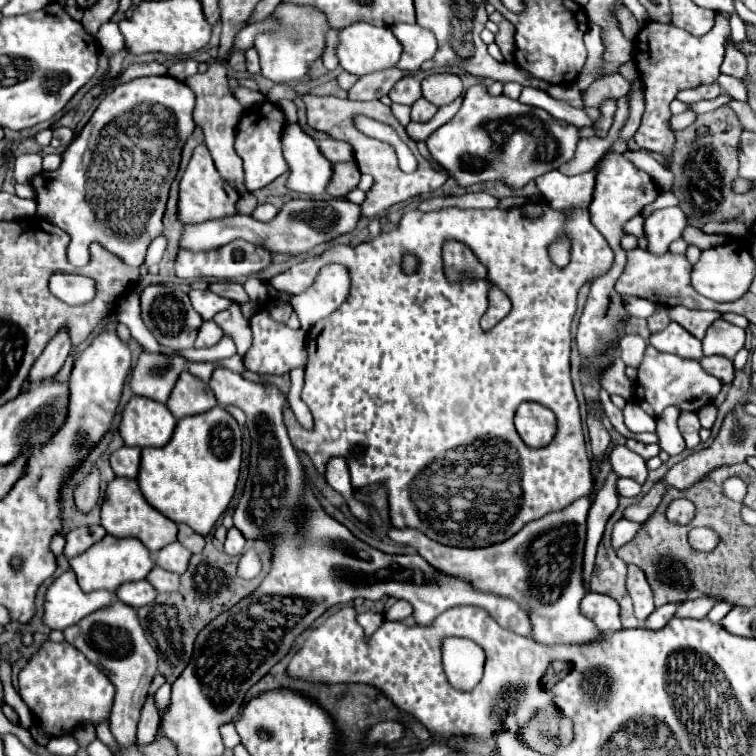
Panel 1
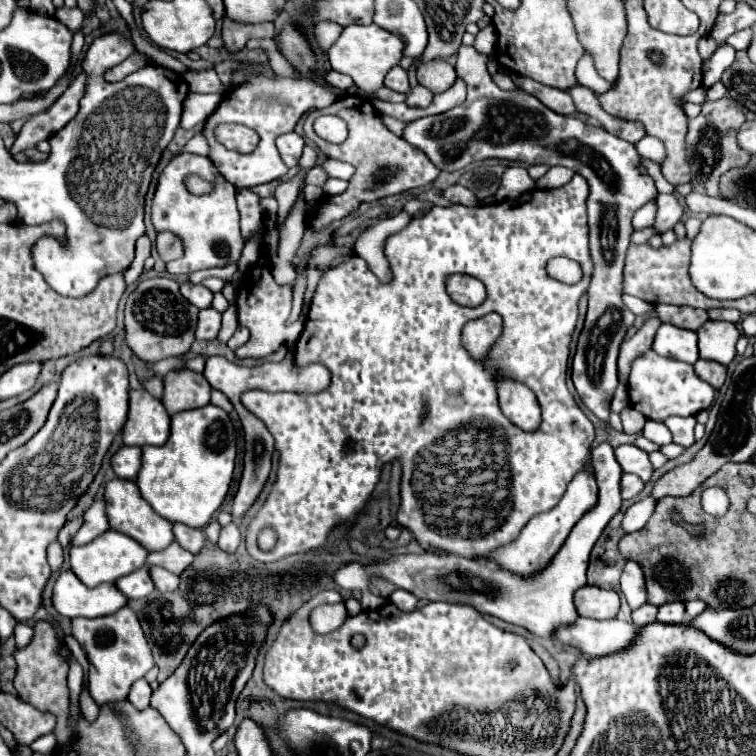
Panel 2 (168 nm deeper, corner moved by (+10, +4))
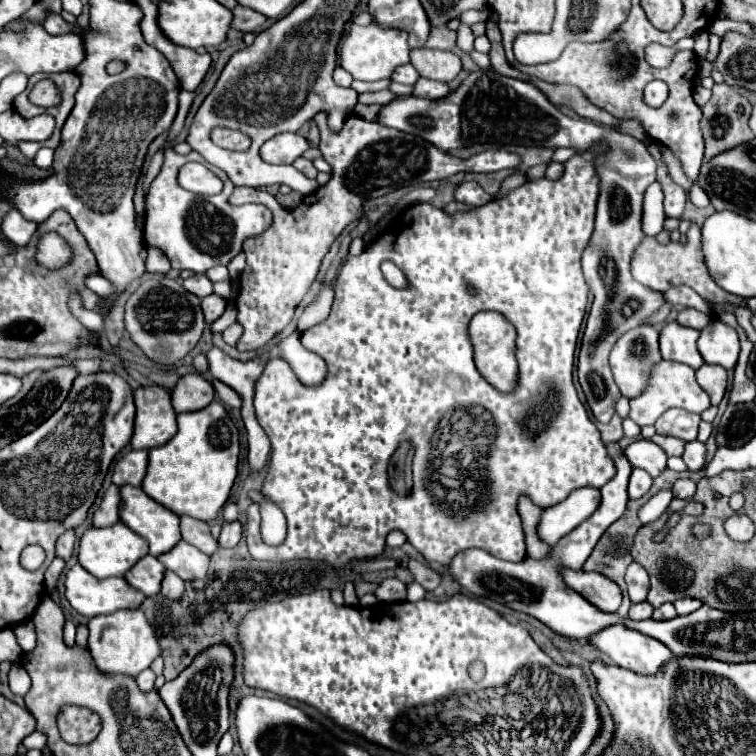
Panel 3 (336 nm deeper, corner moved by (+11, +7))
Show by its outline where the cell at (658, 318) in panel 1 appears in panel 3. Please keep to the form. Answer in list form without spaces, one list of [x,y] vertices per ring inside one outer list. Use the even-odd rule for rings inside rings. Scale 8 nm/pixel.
[[[643,325],[627,331],[615,343],[609,363],[623,397],[633,399],[641,393],[649,379],[649,369],[661,361],[657,339],[659,331],[651,325]]]

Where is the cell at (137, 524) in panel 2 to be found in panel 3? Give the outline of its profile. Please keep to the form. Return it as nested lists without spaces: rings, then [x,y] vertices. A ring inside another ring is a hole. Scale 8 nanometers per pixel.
[[[121,487],[119,517],[131,531],[149,543],[149,553],[155,557],[173,549],[181,539],[179,517],[149,499],[141,487]]]

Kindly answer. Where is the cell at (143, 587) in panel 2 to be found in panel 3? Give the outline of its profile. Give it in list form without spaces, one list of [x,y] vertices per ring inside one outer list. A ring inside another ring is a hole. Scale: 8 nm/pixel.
[[[145,555],[143,559],[139,559],[125,573],[125,579],[127,579],[127,583],[131,587],[135,587],[137,591],[141,591],[143,595],[153,595],[161,587],[163,573],[165,573],[165,567],[159,563],[159,559],[153,557],[153,555]]]

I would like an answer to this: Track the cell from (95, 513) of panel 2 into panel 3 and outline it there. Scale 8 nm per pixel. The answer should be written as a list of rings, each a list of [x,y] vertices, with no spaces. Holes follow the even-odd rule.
[[[111,485],[103,499],[101,499],[101,507],[95,509],[93,513],[93,521],[91,521],[91,527],[111,527],[119,521],[119,487],[117,485]]]

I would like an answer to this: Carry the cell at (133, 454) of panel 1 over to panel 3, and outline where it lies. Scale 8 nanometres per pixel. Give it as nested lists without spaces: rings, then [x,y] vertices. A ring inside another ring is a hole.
[[[147,449],[141,451],[127,451],[121,455],[121,459],[115,463],[113,471],[113,483],[115,485],[141,485],[147,471]]]

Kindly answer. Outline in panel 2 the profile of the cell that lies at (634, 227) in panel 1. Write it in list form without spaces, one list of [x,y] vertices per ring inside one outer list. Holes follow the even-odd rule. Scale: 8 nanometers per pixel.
[[[654,200],[646,202],[646,204],[634,214],[634,218],[632,218],[634,230],[642,230],[642,228],[652,226],[652,224],[654,224],[654,212],[656,212],[656,208],[654,208]]]

